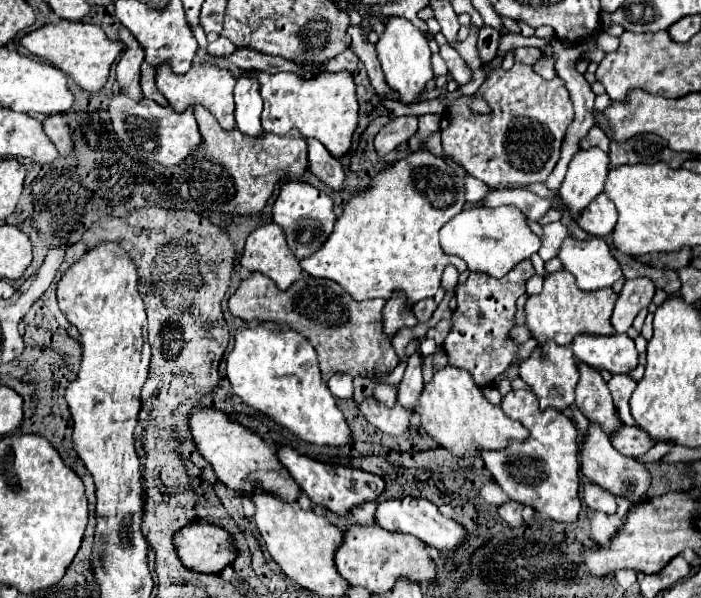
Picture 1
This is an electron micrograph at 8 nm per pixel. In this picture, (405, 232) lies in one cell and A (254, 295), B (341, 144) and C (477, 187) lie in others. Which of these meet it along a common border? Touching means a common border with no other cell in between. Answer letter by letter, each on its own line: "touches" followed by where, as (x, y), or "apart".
A: touches (347, 290)
B: apart
C: touches (464, 182)

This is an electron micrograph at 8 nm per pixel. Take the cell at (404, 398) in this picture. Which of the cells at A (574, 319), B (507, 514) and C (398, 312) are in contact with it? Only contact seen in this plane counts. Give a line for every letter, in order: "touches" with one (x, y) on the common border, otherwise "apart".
A: apart
B: apart
C: apart

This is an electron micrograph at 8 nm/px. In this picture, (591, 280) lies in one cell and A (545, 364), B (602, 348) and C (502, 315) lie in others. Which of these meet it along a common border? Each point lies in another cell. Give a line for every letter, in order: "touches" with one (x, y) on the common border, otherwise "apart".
A: apart
B: apart
C: apart

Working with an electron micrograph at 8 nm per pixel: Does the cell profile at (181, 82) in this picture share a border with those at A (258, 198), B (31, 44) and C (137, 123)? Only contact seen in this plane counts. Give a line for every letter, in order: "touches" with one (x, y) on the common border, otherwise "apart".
A: touches (214, 117)
B: apart
C: touches (177, 110)

